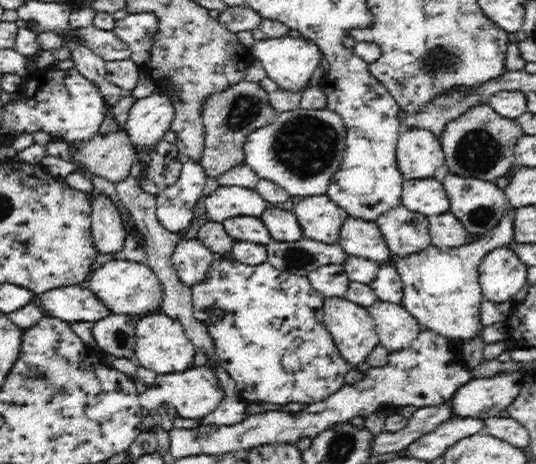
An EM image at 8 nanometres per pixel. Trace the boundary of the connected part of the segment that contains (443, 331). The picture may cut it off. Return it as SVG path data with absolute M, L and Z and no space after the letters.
M513 209L485 237L457 248L428 246L421 252L401 256L395 264L403 285L401 304L423 328L447 339L467 341L482 333L480 306L484 294L479 282L479 265L491 250L513 243Z

